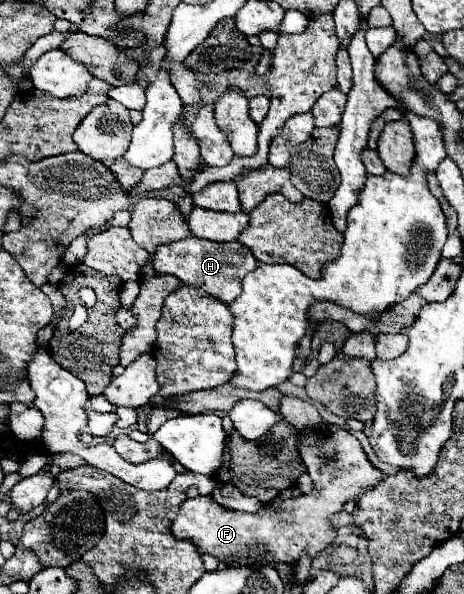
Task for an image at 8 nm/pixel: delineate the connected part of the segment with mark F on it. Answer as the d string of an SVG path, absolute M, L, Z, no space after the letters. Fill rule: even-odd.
M326 424L322 430L298 430L296 438L302 462L314 480L314 490L310 494L294 500L274 500L268 510L256 514L226 510L210 496L188 498L172 524L174 536L196 542L200 552L228 560L228 564L290 564L296 562L304 550L316 556L322 548L332 544L338 534L332 526L332 516L344 510L346 500L356 500L362 492L374 488L386 476L372 466L358 438L354 438L344 426ZM322 452L332 458L320 456Z

